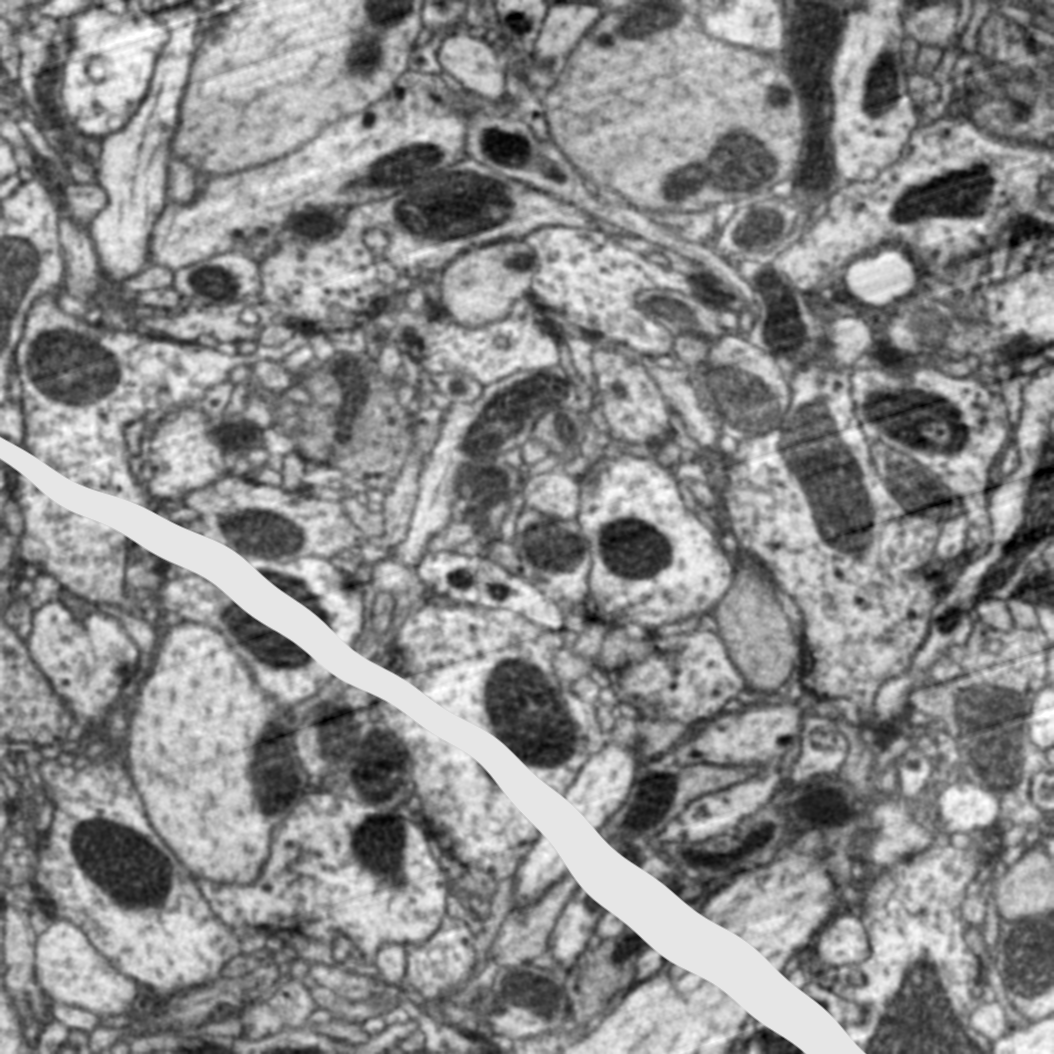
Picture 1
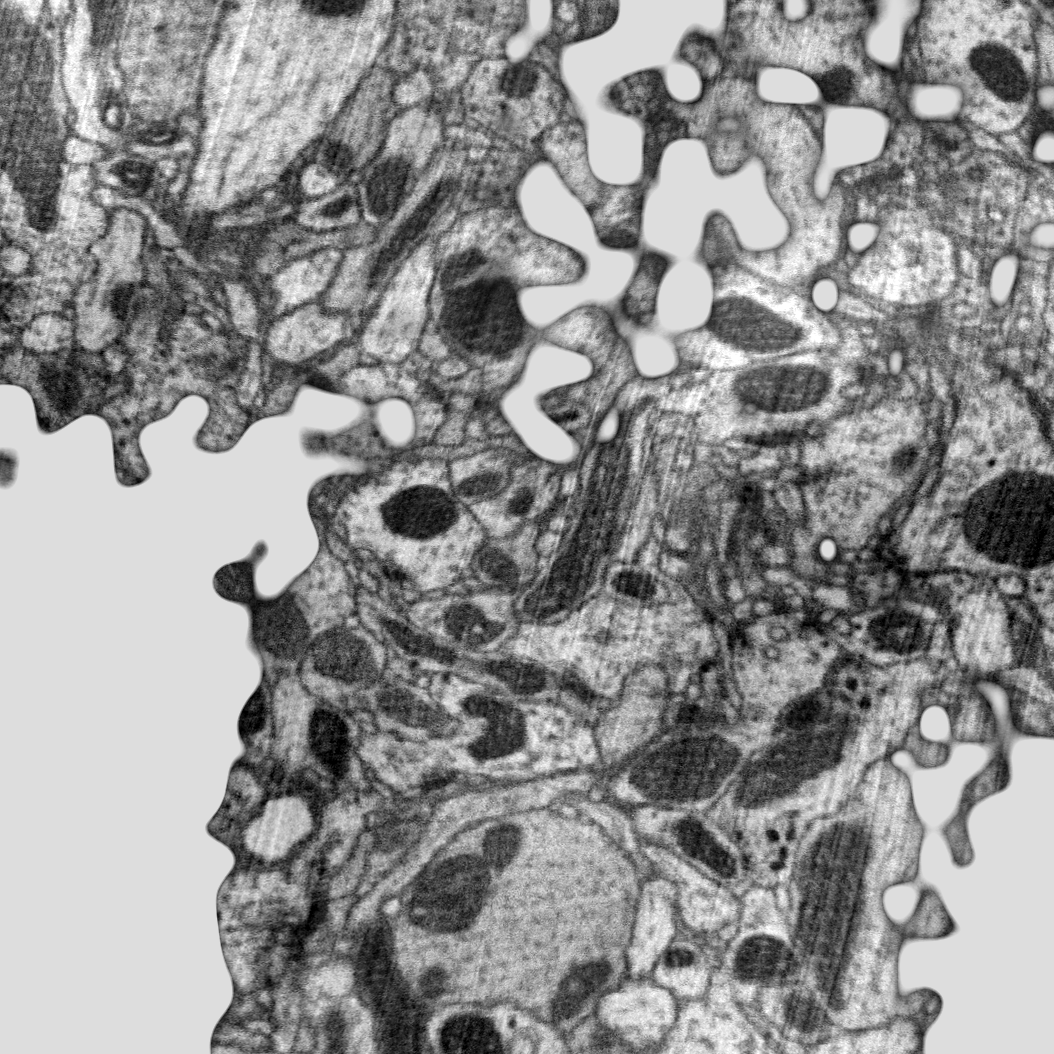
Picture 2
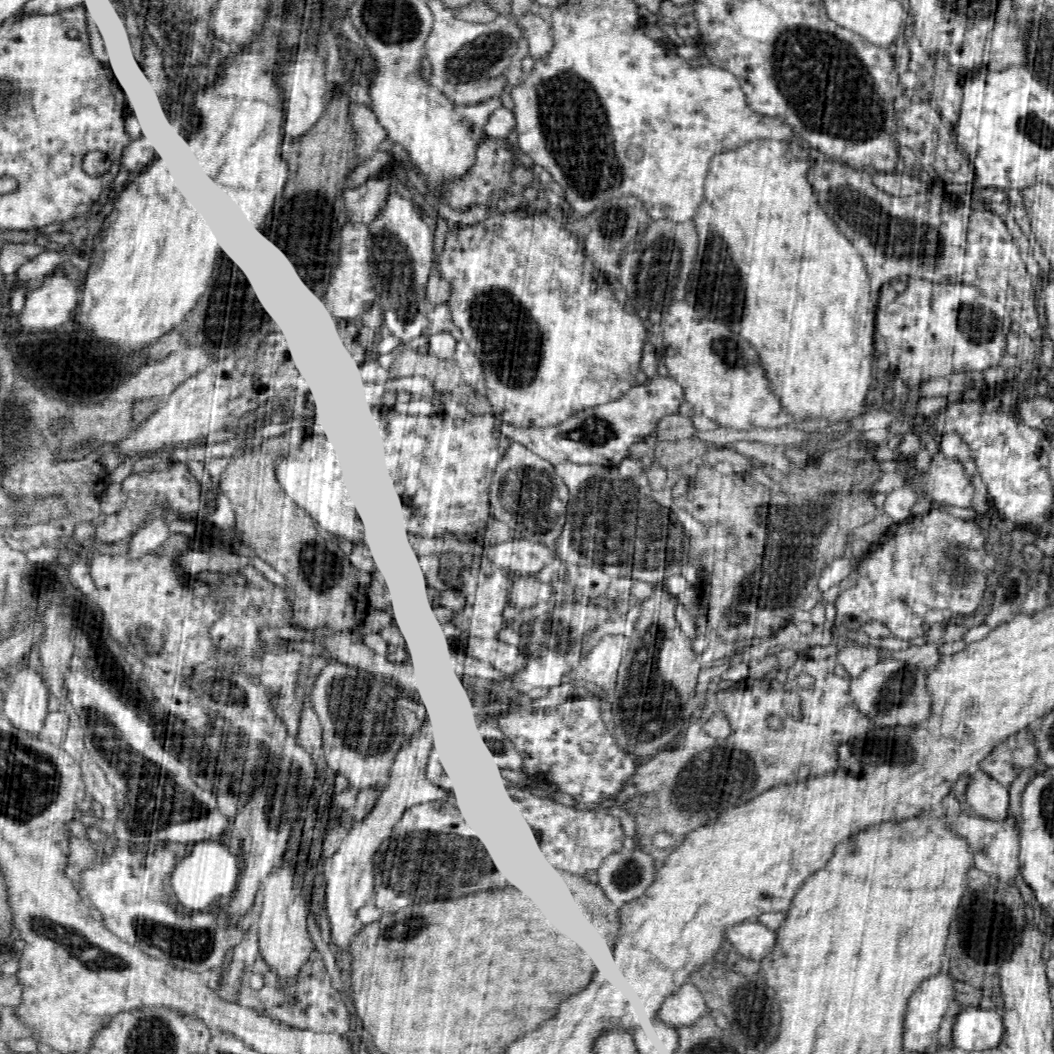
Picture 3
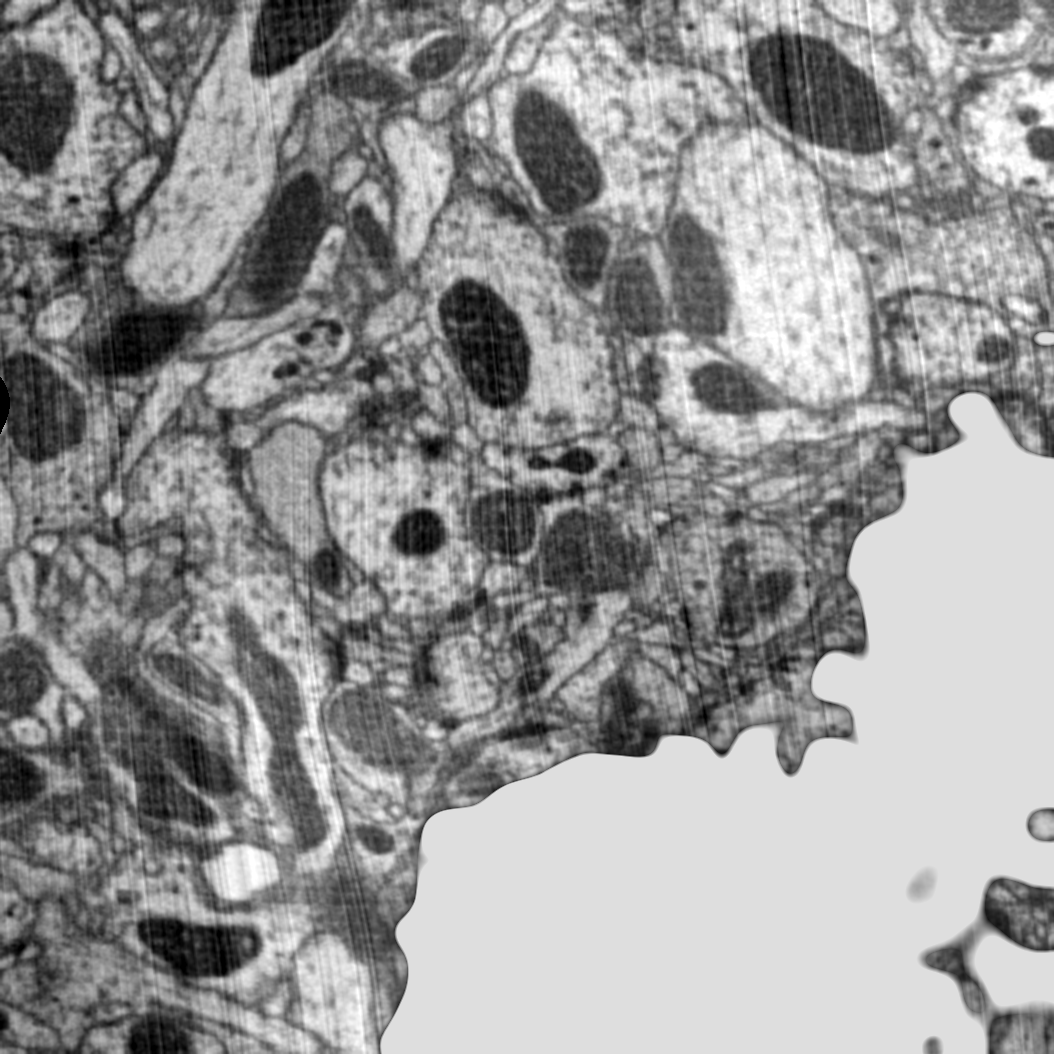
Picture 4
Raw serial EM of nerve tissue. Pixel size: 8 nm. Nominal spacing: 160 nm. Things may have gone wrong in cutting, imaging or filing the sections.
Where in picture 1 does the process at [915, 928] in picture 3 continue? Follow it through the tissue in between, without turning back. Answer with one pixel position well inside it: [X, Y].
[329, 33]

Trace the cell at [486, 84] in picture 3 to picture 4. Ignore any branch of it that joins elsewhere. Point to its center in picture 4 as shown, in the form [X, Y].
[433, 104]

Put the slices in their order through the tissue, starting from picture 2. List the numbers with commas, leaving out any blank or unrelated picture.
2, 1, 4, 3

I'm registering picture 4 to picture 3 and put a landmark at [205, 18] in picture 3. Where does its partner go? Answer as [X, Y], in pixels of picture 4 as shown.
[197, 35]

